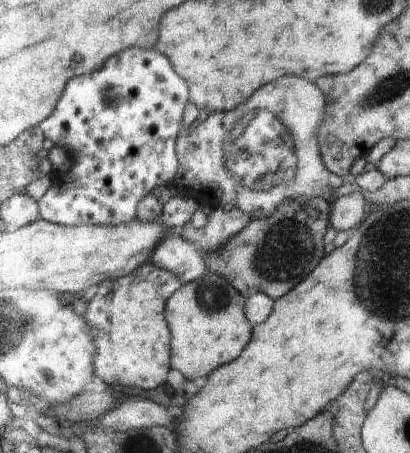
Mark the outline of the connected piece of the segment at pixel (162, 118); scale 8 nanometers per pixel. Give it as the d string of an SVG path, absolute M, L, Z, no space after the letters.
M131 47L111 57L101 70L71 78L71 87L59 103L59 111L39 127L56 146L66 148L75 161L68 172L53 172L52 185L38 200L44 220L62 225L116 226L137 219L137 203L155 187L171 181L177 173L175 137L187 105L187 82L163 52Z

